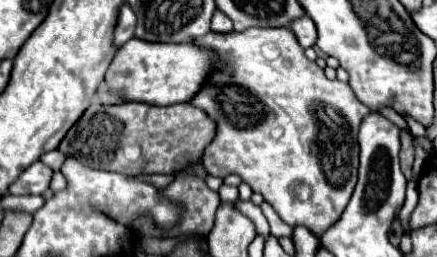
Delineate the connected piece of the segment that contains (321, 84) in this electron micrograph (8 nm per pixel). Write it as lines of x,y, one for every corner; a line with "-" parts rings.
250,27
240,33
230,31
230,35
210,31
192,43
210,47
222,65
190,101
216,123
216,135
202,157
206,171
220,179
230,173
238,175
254,193
260,193
290,227
306,225
314,235
328,231
340,219
354,191
358,175
356,135
362,117
370,109
358,101
348,83
326,79
324,71
306,59
304,49
288,27

